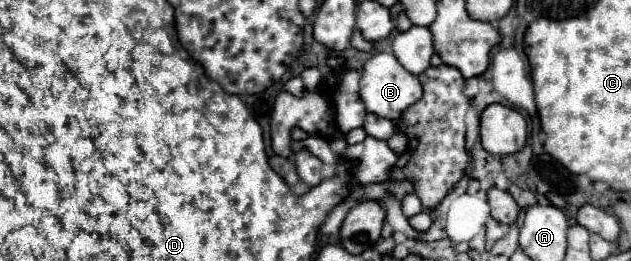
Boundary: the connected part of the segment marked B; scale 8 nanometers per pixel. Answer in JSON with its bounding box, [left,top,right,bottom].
[360,53,422,121]

